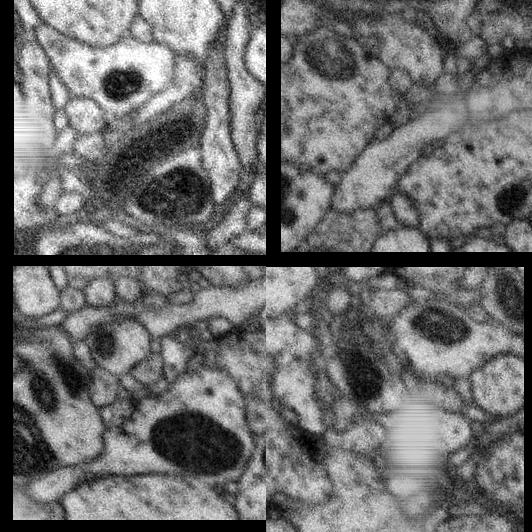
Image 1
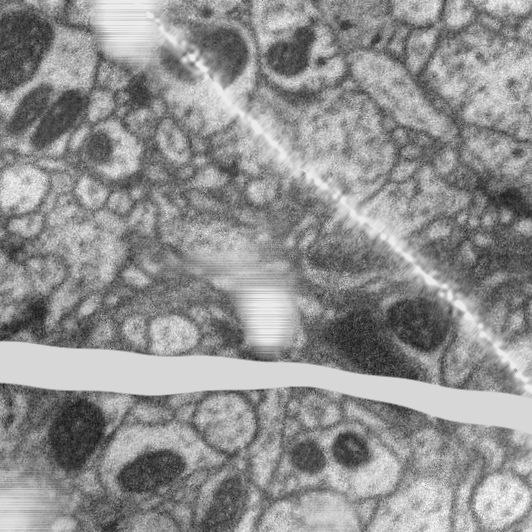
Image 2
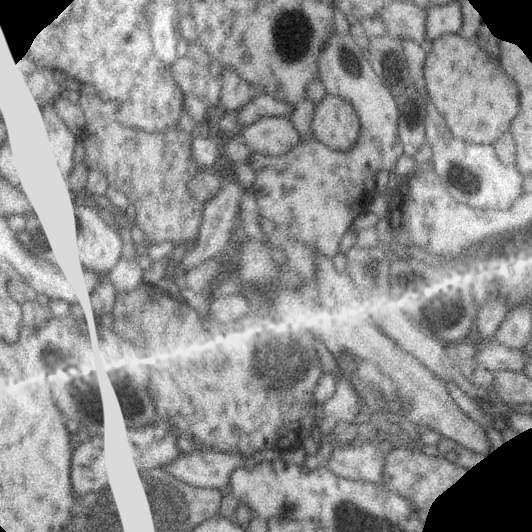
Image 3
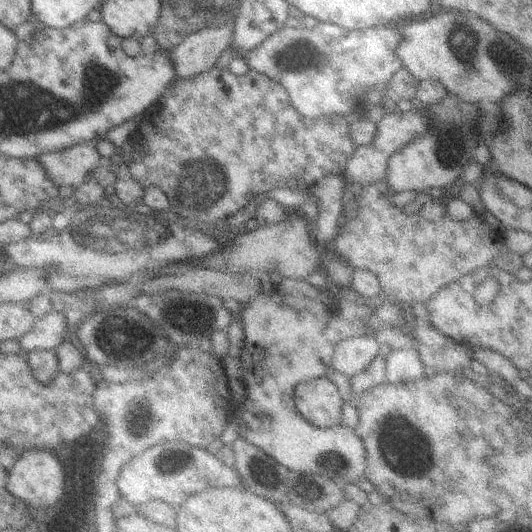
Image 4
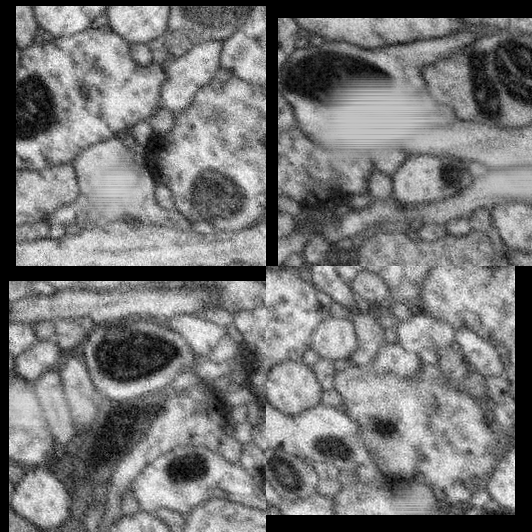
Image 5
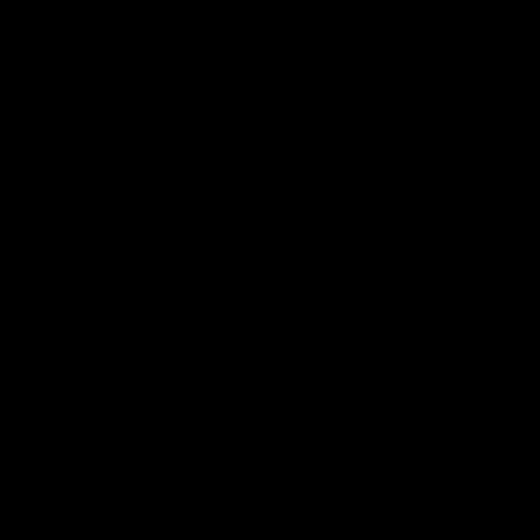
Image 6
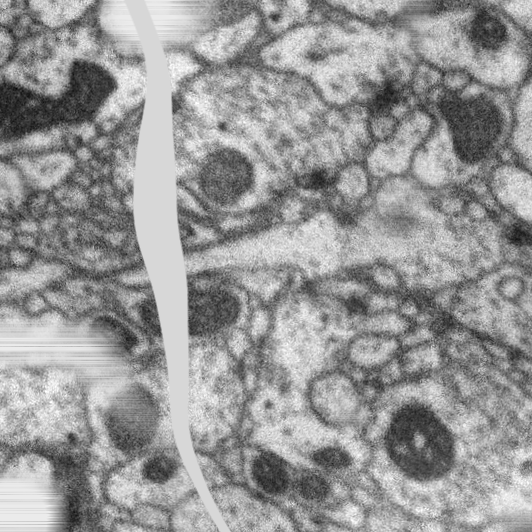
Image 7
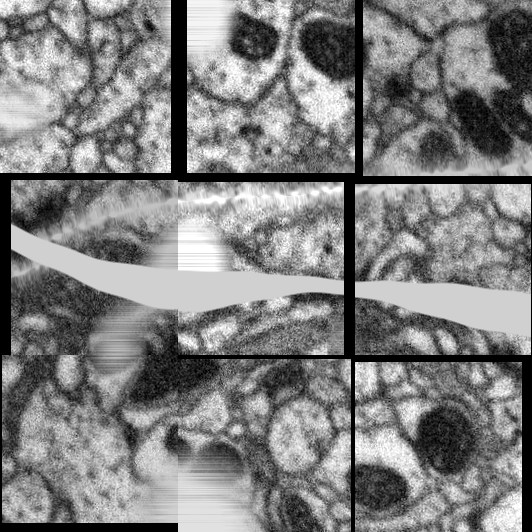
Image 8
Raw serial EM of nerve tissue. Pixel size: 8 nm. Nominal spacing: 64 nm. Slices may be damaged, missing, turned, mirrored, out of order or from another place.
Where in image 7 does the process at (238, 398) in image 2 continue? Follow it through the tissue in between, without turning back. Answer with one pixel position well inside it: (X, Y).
(332, 395)

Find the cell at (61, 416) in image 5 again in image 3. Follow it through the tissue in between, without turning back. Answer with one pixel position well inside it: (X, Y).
(513, 331)

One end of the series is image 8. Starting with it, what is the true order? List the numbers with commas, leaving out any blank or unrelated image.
8, 2, 1, 5, 3, 4, 7

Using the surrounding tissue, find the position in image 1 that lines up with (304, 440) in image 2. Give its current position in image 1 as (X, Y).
(73, 92)

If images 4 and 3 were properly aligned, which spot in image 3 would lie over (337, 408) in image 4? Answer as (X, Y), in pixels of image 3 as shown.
(321, 106)

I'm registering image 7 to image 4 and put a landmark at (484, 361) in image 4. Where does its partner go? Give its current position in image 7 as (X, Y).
(507, 356)

